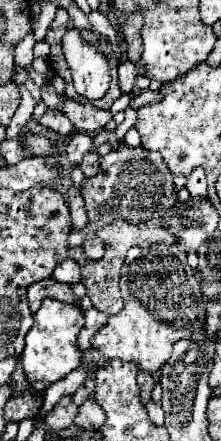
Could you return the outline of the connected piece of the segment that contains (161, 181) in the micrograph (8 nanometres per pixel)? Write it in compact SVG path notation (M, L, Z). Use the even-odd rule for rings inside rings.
M120 144L120 148L114 148L108 156L104 156L100 160L100 172L94 178L88 178L86 184L80 188L84 202L86 202L86 212L88 212L88 224L84 230L72 230L70 232L70 258L74 258L80 268L82 268L82 284L88 290L88 298L92 300L94 308L98 308L100 312L106 312L108 316L120 312L122 308L122 296L120 296L120 288L118 288L118 280L120 280L120 268L122 262L126 258L126 252L132 246L152 246L152 244L176 244L176 236L172 234L164 234L164 226L162 226L162 218L166 216L168 208L172 208L172 204L178 204L178 192L174 188L172 182L172 174L168 170L168 166L164 164L162 156L158 152L150 152L142 146L126 146ZM98 236L104 240L106 246L106 256L98 262L88 260L86 254L82 252L82 242L86 238Z

